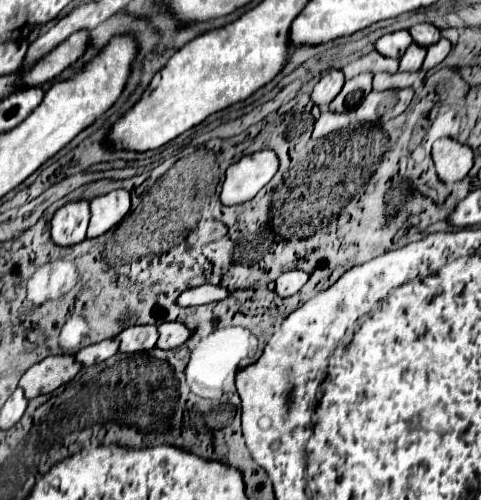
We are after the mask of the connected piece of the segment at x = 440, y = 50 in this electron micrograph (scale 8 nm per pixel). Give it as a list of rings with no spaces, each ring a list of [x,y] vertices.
[[[442,38],[440,42],[428,46],[428,54],[426,54],[426,60],[424,60],[424,66],[422,66],[422,68],[424,68],[424,70],[436,68],[436,66],[450,54],[450,50],[452,50],[452,44],[450,44],[446,38]]]

